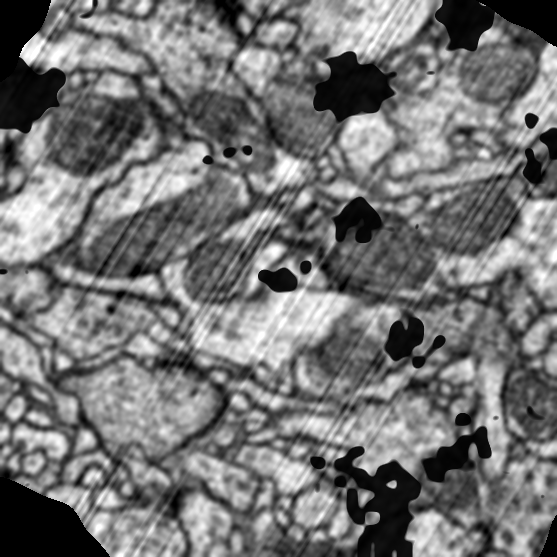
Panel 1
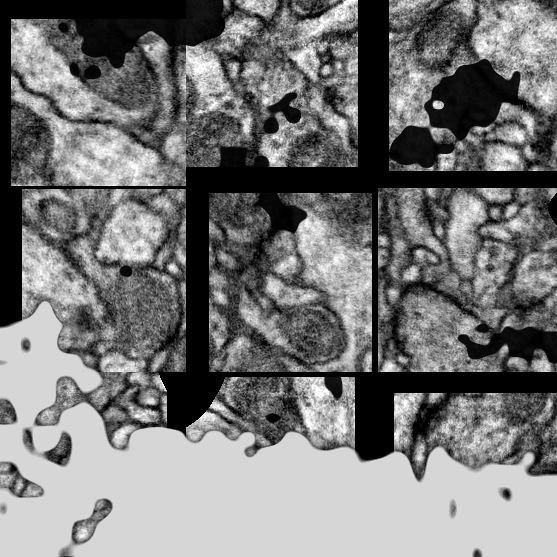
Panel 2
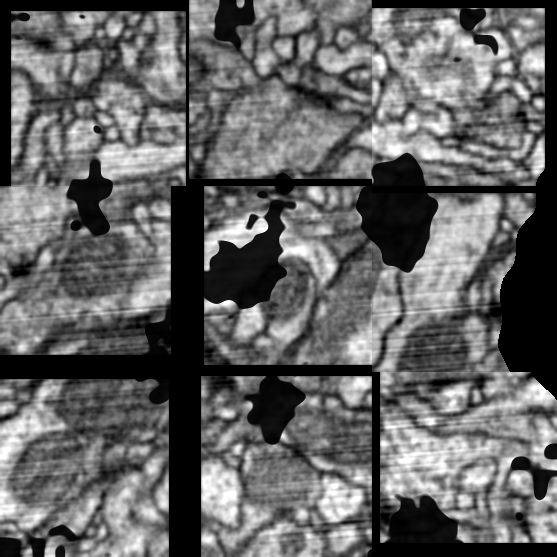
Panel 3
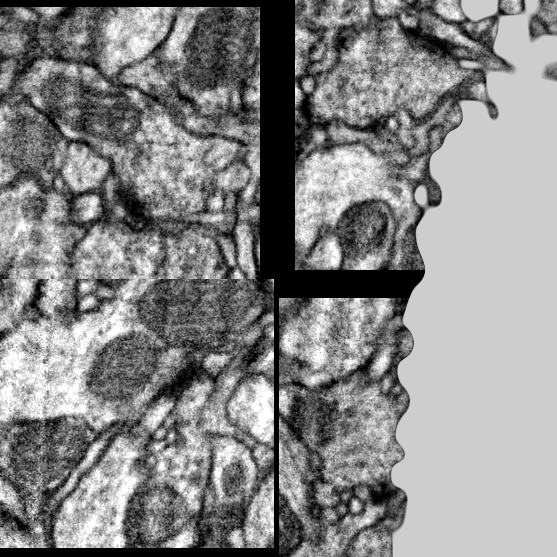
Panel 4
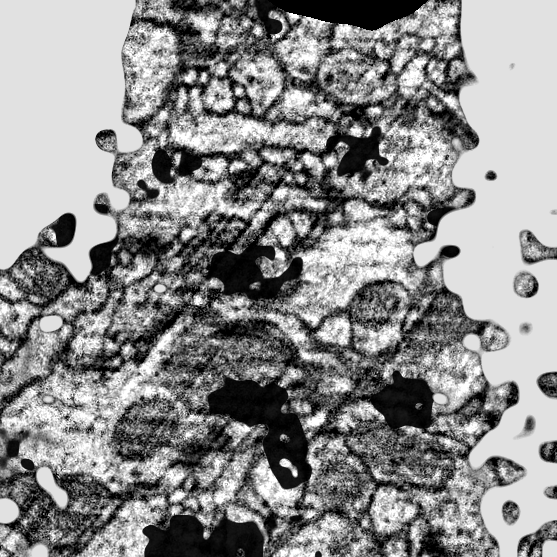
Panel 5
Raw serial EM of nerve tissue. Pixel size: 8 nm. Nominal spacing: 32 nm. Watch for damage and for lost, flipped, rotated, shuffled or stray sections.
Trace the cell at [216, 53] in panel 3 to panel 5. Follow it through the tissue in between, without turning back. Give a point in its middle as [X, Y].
[356, 80]

